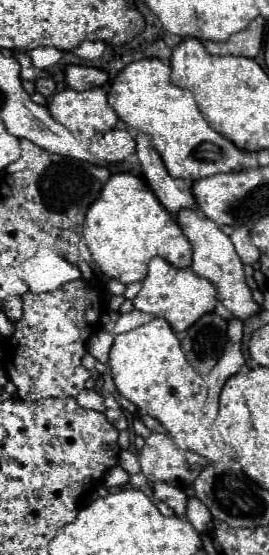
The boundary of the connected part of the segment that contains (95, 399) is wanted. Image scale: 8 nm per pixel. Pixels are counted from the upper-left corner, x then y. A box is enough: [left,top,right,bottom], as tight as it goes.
[77,389,107,413]

